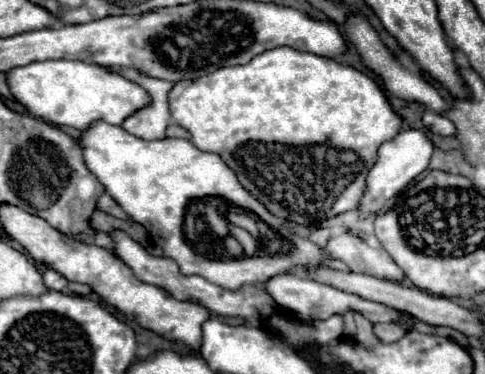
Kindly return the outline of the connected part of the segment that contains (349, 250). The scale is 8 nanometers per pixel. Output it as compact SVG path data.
M341 232L341 234L333 236L329 240L329 244L325 246L323 254L325 254L323 260L339 258L353 272L371 274L375 278L385 278L391 282L405 280L403 270L395 264L395 260L391 260L391 256L385 250L375 250L375 248L367 246L367 242L363 242L361 238L349 234L349 232Z

